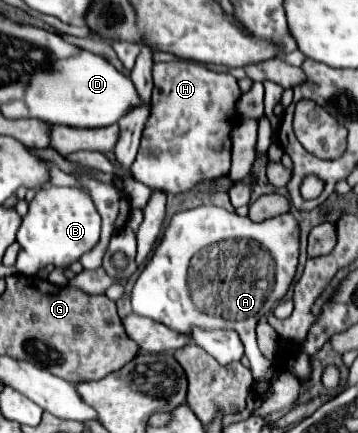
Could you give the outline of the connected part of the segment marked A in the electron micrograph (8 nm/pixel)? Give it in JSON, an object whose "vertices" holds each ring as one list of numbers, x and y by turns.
{"vertices":[[215,205,181,211,169,221,151,261,133,285,133,313,185,335,193,325,235,329,245,345,253,379,271,381,273,363,257,347,255,325,287,293,297,257,299,227,291,213,253,223,249,217,239,217]]}

